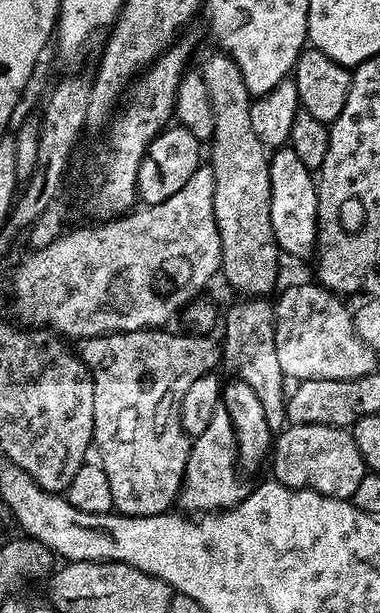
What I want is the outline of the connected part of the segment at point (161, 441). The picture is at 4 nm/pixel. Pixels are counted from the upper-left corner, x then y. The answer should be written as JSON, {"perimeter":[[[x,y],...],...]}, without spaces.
{"perimeter":[[[163,328],[139,329],[129,333],[107,333],[105,337],[86,337],[79,342],[78,352],[80,358],[86,363],[86,367],[92,372],[94,379],[94,431],[92,440],[95,452],[100,452],[99,464],[104,466],[106,479],[110,479],[110,495],[112,496],[112,507],[115,512],[124,514],[125,517],[145,517],[146,515],[158,515],[169,512],[177,504],[180,496],[180,488],[184,482],[184,472],[186,471],[186,459],[190,459],[191,440],[182,427],[180,418],[180,408],[182,407],[182,395],[190,391],[194,379],[198,379],[204,373],[215,370],[222,361],[222,349],[212,335],[192,335],[187,337],[184,333],[164,333]]]}

